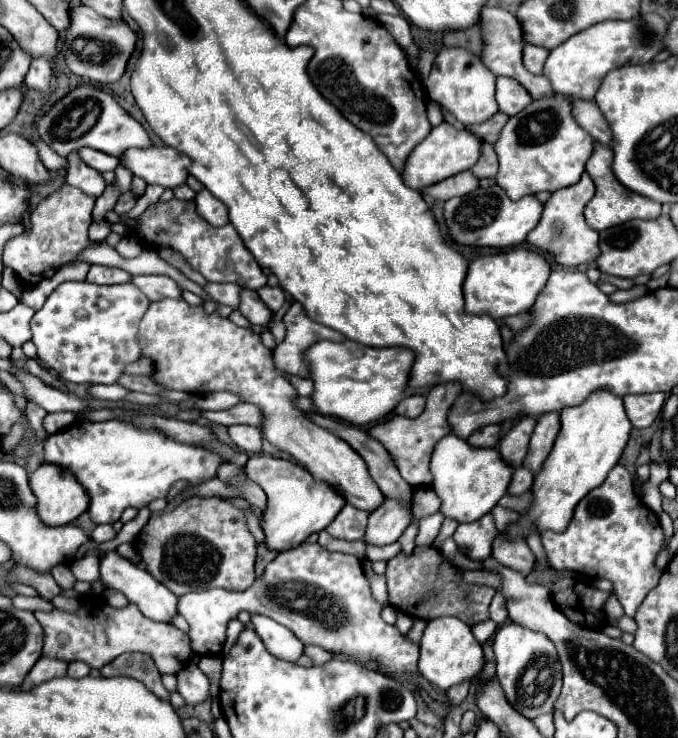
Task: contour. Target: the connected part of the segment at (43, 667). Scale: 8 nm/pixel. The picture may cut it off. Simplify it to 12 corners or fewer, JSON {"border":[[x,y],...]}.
{"border":[[39,658],[21,690],[67,674],[69,662]]}

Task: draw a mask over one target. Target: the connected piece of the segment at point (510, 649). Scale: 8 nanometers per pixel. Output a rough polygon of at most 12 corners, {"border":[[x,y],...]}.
{"border":[[509,622],[497,678],[529,720],[553,712],[563,676],[553,642]]}

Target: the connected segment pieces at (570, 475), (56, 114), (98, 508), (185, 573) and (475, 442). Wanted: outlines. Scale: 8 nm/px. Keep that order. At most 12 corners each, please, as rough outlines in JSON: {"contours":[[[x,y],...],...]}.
{"contours":[[[623,398],[563,408],[535,500],[505,534],[563,532],[619,462],[633,426]],[[79,86],[37,120],[63,158],[151,146],[111,94]],[[127,420],[45,440],[95,524],[217,478],[225,458]],[[187,498],[135,546],[173,594],[247,590],[245,510]],[[485,426],[467,442],[479,448],[493,448],[499,442],[501,426]]]}

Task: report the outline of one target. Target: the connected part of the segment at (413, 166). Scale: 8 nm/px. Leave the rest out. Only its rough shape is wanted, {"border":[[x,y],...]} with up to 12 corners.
{"border":[[441,122],[411,152],[403,180],[421,190],[469,170],[481,140]]}

